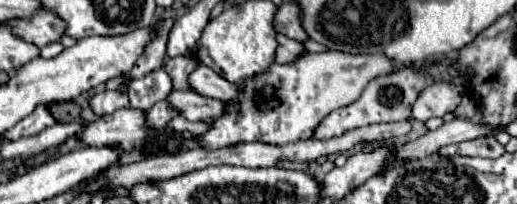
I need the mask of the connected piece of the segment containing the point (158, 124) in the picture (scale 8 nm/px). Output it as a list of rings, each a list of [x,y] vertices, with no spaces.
[[[159,101],[159,103],[155,103],[151,109],[147,109],[147,111],[143,111],[143,113],[145,113],[145,121],[147,121],[147,125],[149,125],[151,129],[161,129],[161,127],[165,127],[165,125],[169,123],[169,119],[177,115],[175,111],[171,111],[171,109],[167,107],[167,101]]]

